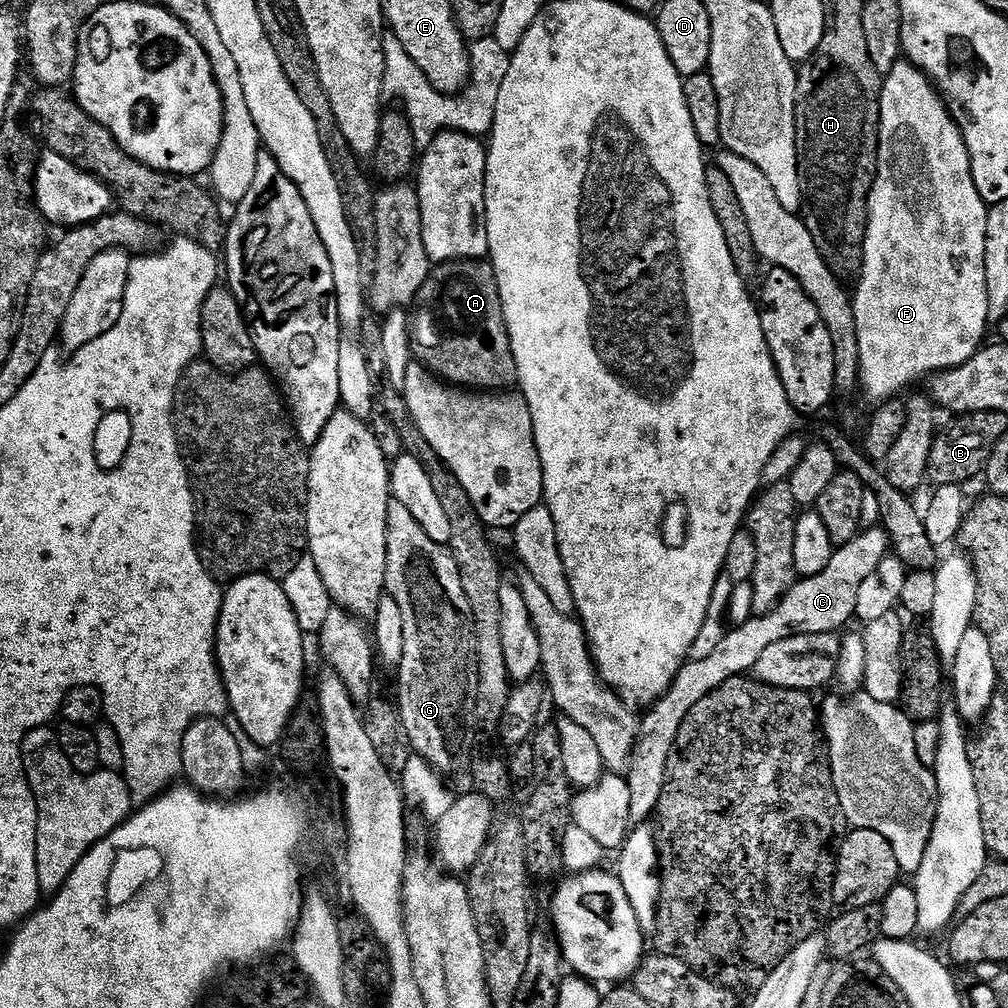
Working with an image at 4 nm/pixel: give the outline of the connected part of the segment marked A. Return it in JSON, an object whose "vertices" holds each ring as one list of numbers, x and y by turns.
{"vertices":[[487,259,482,260,453,260,451,264,442,264,433,267,428,273,426,282,422,286,422,290,416,295,414,301,414,309,410,316,410,333,411,343,414,345,414,356,419,363,423,364,433,376,461,389,461,390,508,390,508,388,517,383,516,379,516,363,514,362,514,354,510,346,510,338,508,337,508,327,504,321,504,311,502,310,502,302,500,301,500,291,498,290,498,282,496,281,496,272,492,269,491,263]]}

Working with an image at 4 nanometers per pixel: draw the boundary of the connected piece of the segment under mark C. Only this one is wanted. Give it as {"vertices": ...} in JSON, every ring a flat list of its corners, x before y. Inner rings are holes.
{"vertices":[[882,527,863,529,849,544,839,545,833,551,830,566,826,566,822,574,797,579,788,595,775,608,759,618,751,618,744,625,733,627,708,657,689,659,685,663,664,697,651,705,640,720,636,749,632,752,632,763,626,773,630,790,630,818,634,822,647,821,644,819,647,816,649,819,656,811,658,798,662,798,662,786,666,782,666,766,686,714,690,714,690,710,694,710,706,694,730,678,751,673,758,657,774,642,782,642,782,638,798,634,839,633,840,628,847,629,848,619,851,621,856,615,858,589,866,578,870,578,870,574,874,574,874,570,878,570,878,562,885,560,889,554,888,535]]}

